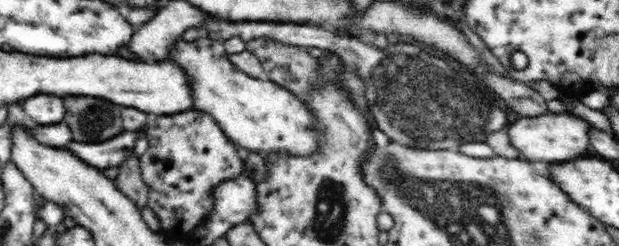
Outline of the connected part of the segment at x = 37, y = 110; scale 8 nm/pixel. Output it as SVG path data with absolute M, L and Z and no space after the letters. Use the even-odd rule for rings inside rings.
M37 94L25 98L20 104L24 107L30 124L35 126L59 123L65 115L63 99L54 95Z

